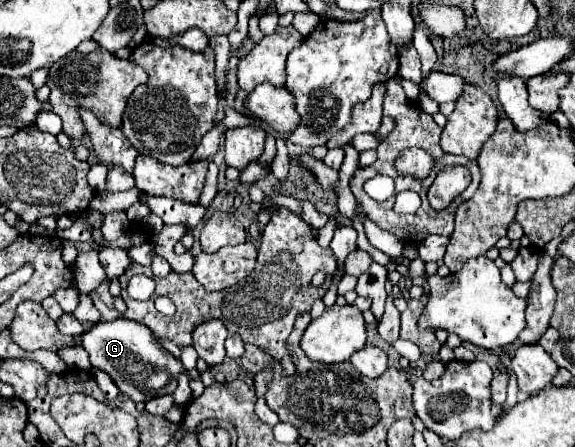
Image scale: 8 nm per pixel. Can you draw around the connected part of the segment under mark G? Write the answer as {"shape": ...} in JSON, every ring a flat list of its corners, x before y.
{"shape":[[129,318,97,322,91,330,81,334,81,346,87,350,91,366,109,374,115,386,133,402,149,402,151,398,173,394,177,378,183,372,181,362,161,346,151,330]]}

